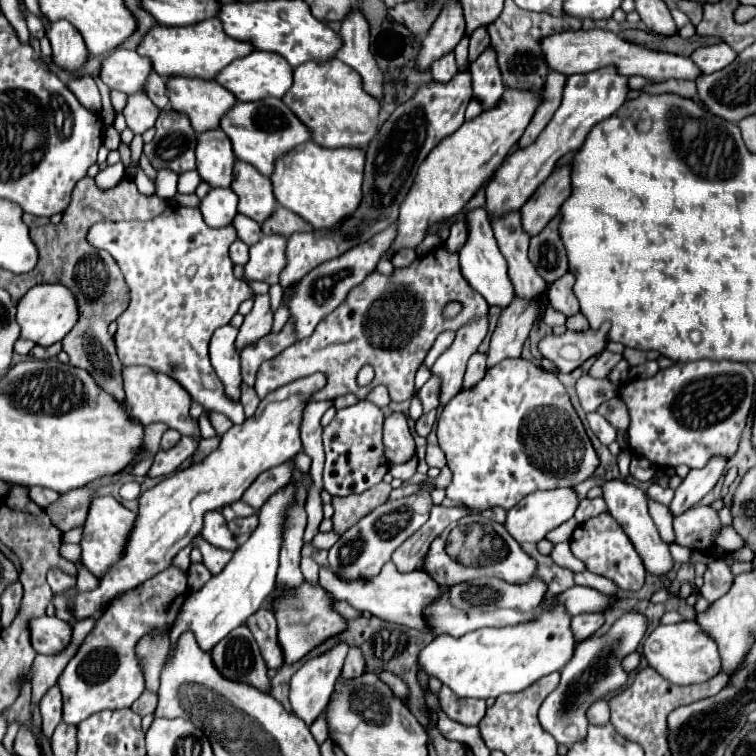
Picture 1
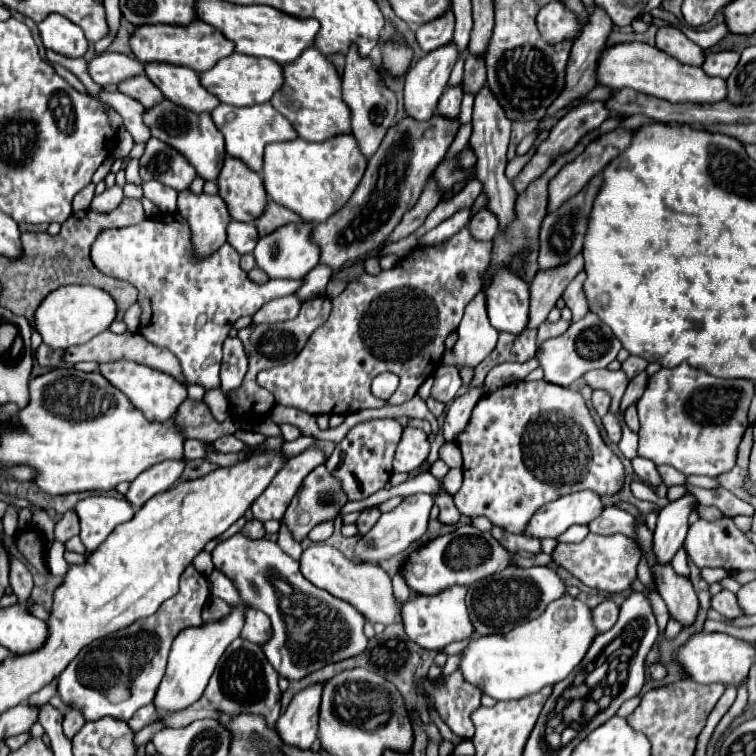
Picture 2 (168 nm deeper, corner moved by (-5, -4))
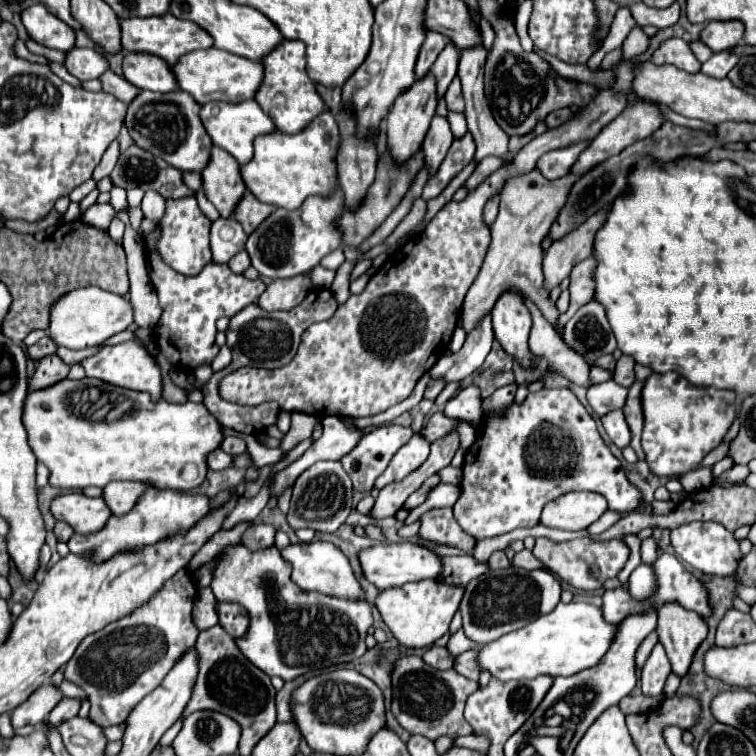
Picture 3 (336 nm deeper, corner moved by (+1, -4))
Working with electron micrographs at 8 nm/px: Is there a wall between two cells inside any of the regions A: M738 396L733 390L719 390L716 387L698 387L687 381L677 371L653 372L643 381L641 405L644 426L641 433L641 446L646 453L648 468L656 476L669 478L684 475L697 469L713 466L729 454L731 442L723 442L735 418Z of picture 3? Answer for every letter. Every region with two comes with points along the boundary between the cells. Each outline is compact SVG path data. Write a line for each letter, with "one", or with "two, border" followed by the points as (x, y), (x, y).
A: two, border (722, 442), (699, 463), (698, 468)

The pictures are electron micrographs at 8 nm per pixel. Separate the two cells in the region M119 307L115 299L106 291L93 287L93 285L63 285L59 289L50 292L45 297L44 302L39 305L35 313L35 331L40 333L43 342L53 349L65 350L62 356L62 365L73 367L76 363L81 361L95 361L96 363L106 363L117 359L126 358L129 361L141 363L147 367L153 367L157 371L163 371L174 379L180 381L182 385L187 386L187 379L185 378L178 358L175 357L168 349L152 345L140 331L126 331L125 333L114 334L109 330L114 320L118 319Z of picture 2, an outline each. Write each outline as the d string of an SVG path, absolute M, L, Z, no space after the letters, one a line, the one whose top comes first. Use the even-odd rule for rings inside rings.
M63 285L50 292L35 313L35 331L40 333L43 342L53 349L66 350L88 343L95 335L109 330L118 319L119 307L115 299L106 291L93 285Z
M110 330L104 331L99 335L95 335L93 339L88 341L88 343L83 343L82 345L73 346L66 349L64 355L62 356L61 362L62 365L73 367L76 365L76 363L80 363L81 361L106 363L123 358L136 363L141 363L141 365L146 365L147 367L153 367L153 369L157 369L157 371L163 371L163 373L166 373L174 377L174 379L180 381L182 385L188 385L178 358L168 351L168 349L163 349L163 347L152 345L152 343L150 343L150 341L148 341L148 339L146 339L146 337L144 337L139 330L126 331L121 335L115 335Z

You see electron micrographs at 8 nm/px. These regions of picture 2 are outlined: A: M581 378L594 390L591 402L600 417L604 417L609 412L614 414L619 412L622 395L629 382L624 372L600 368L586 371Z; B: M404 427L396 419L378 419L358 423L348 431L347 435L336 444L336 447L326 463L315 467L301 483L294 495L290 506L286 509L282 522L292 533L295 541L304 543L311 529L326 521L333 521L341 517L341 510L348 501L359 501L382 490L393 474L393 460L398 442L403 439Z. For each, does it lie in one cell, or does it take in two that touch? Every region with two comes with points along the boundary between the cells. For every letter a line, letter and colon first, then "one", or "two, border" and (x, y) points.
A: two, border (594, 390), (602, 389), (610, 396), (609, 411)
B: two, border (325, 463), (325, 466), (342, 483), (342, 488), (349, 499)

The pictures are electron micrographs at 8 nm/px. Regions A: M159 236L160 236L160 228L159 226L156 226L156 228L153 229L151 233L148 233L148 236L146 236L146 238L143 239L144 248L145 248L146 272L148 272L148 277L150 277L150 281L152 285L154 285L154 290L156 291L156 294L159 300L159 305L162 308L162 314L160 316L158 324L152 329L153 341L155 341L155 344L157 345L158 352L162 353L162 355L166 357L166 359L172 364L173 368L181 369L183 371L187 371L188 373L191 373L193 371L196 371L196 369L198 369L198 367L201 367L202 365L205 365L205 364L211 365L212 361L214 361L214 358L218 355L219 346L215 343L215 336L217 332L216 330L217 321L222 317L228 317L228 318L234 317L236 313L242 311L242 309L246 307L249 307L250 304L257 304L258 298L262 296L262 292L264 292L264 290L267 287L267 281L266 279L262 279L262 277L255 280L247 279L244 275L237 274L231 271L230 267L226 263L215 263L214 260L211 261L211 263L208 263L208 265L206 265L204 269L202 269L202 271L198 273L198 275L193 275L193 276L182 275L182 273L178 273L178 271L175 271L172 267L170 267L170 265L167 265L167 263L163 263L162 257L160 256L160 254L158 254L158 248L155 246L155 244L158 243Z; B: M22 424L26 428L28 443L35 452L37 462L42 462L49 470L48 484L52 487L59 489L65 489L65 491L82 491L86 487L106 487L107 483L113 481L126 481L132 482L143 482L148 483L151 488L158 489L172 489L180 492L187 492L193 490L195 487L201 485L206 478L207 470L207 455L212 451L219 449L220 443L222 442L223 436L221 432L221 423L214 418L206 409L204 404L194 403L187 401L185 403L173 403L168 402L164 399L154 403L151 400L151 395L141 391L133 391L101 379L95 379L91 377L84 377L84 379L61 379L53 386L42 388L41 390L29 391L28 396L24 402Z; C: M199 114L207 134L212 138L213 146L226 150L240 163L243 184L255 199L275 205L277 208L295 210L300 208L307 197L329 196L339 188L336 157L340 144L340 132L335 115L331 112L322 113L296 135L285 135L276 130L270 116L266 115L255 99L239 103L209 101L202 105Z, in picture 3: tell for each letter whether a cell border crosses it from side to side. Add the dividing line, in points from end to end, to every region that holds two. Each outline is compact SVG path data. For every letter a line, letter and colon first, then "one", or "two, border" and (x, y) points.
A: one
B: one
C: two, border (276, 131), (259, 135), (252, 142), (251, 159), (240, 165)

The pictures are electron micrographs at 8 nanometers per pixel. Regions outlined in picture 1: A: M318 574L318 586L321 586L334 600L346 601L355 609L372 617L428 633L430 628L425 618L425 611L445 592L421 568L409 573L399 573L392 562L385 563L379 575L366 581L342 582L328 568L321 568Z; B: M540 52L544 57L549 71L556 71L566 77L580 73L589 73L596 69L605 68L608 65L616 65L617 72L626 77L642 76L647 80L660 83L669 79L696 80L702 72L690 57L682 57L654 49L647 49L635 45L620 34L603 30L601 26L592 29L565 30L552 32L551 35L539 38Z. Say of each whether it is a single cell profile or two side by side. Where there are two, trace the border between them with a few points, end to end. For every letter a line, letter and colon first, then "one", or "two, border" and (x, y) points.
A: one
B: one

